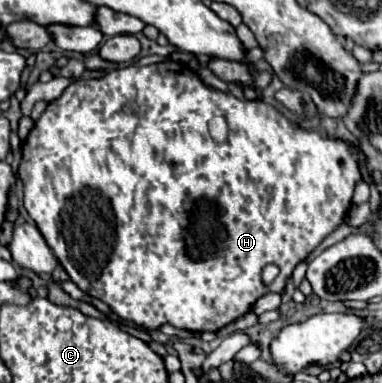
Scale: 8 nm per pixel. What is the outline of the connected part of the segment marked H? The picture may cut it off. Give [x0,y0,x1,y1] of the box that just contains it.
[17,60,365,332]

